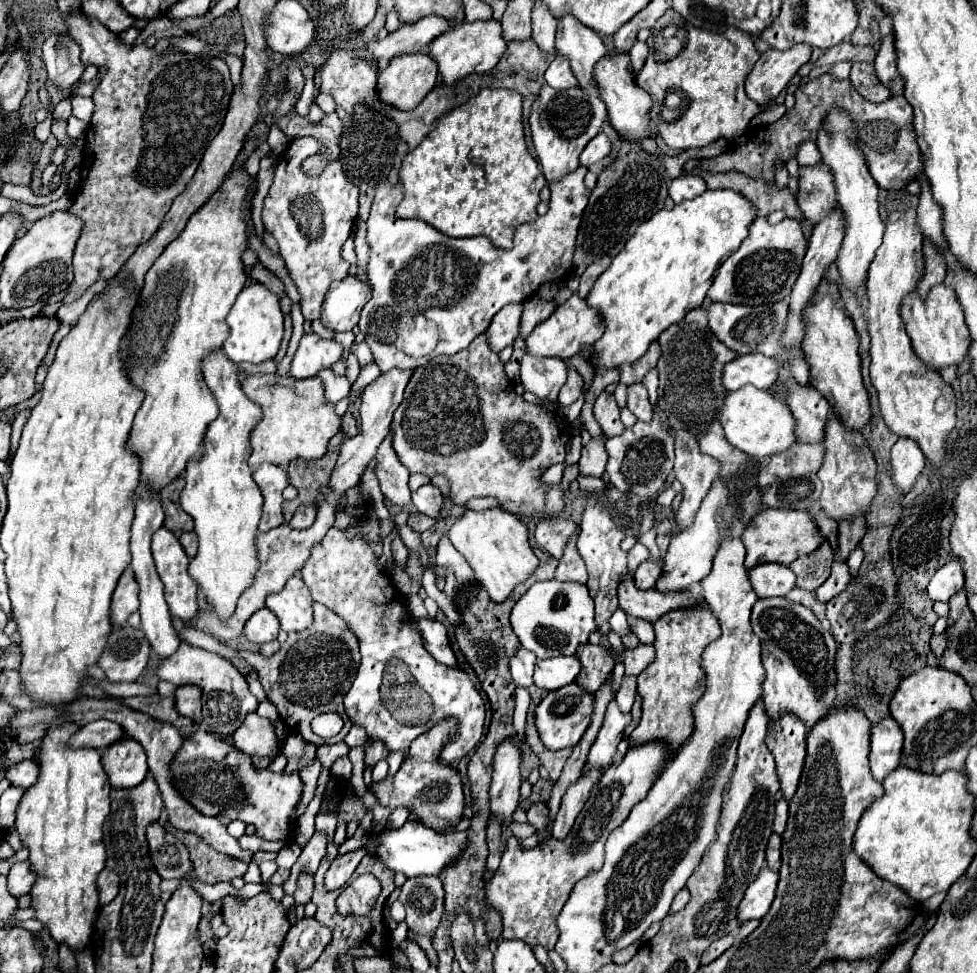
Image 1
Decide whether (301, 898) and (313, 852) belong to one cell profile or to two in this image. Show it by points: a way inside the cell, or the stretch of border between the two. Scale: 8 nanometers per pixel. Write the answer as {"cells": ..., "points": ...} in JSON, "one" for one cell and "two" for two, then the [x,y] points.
{"cells":"two","points":[[293,895],[296,890],[297,880],[299,879],[300,871],[307,871],[309,874],[314,875]]}

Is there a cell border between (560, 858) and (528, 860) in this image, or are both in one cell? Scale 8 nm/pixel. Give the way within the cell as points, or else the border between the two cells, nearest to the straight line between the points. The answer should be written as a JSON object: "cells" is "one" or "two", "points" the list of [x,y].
{"cells":"one","points":[[549,861]]}

